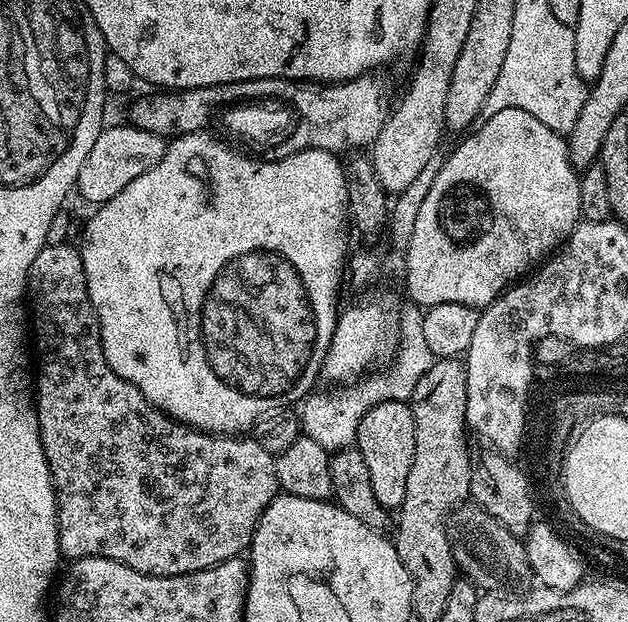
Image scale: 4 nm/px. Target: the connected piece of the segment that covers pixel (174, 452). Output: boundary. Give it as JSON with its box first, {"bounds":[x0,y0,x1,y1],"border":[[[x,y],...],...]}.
{"bounds":[27,243,281,577],"border":[[[48,243],[41,251],[37,251],[37,259],[33,259],[33,267],[27,276],[27,293],[29,294],[29,313],[33,321],[33,345],[43,352],[43,362],[37,365],[37,388],[34,390],[35,410],[39,420],[39,434],[45,451],[45,459],[49,463],[51,482],[55,484],[55,505],[59,509],[59,551],[64,558],[104,557],[117,563],[125,563],[133,567],[133,571],[141,571],[154,577],[172,577],[185,575],[193,571],[201,571],[213,567],[230,557],[240,556],[250,546],[251,536],[269,503],[279,496],[281,490],[277,483],[277,467],[275,457],[261,443],[257,443],[251,435],[212,435],[202,429],[193,429],[182,421],[162,413],[155,405],[141,395],[133,383],[121,379],[109,367],[105,359],[105,351],[101,343],[99,320],[95,314],[93,303],[89,299],[89,287],[85,279],[85,267],[78,248],[71,245],[54,245]]]}

